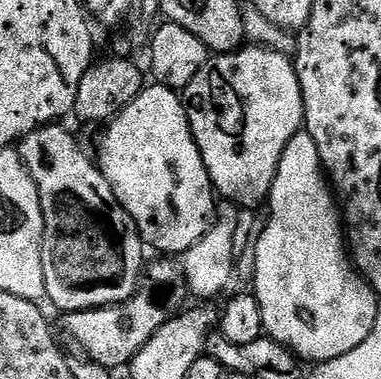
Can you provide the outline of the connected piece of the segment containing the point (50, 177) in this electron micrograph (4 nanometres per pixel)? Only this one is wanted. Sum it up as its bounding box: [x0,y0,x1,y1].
[19,123,147,314]

